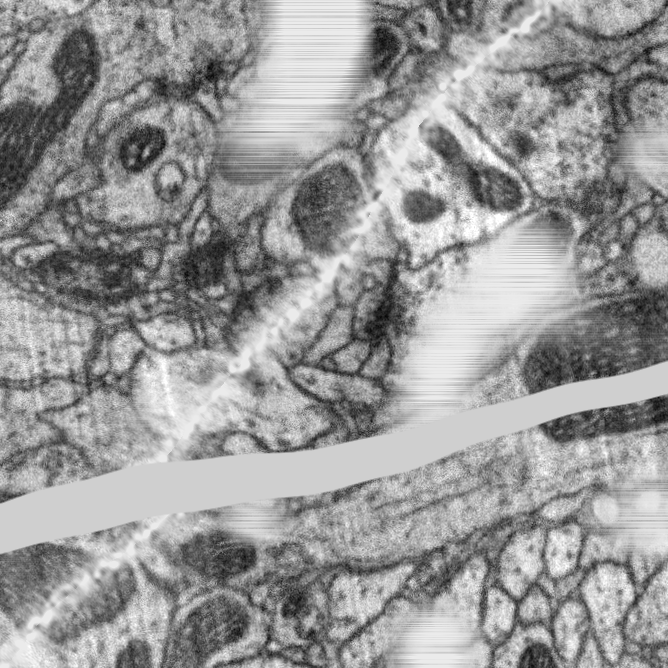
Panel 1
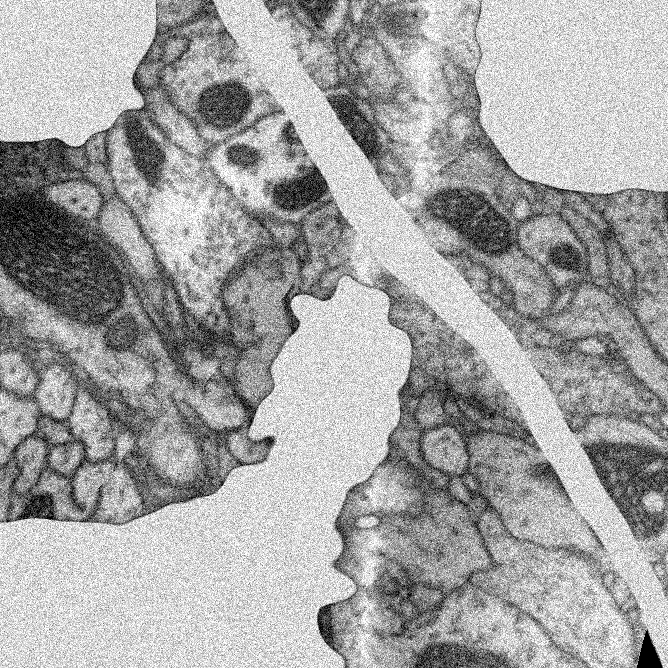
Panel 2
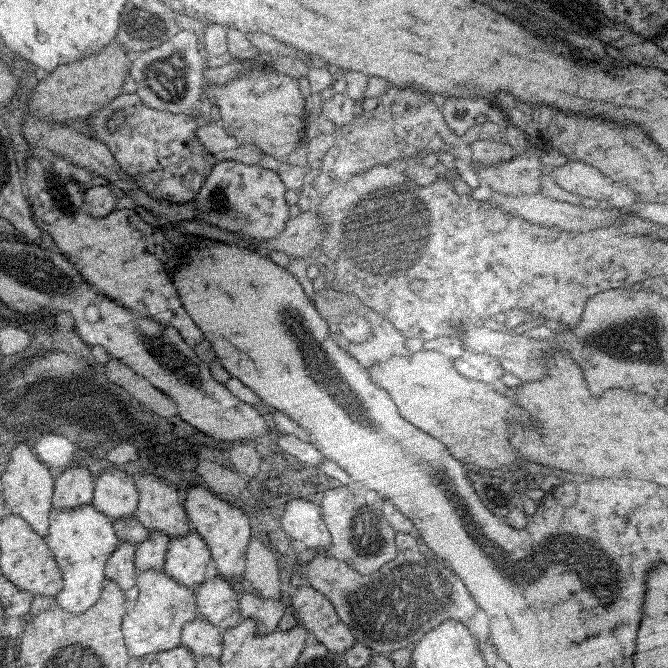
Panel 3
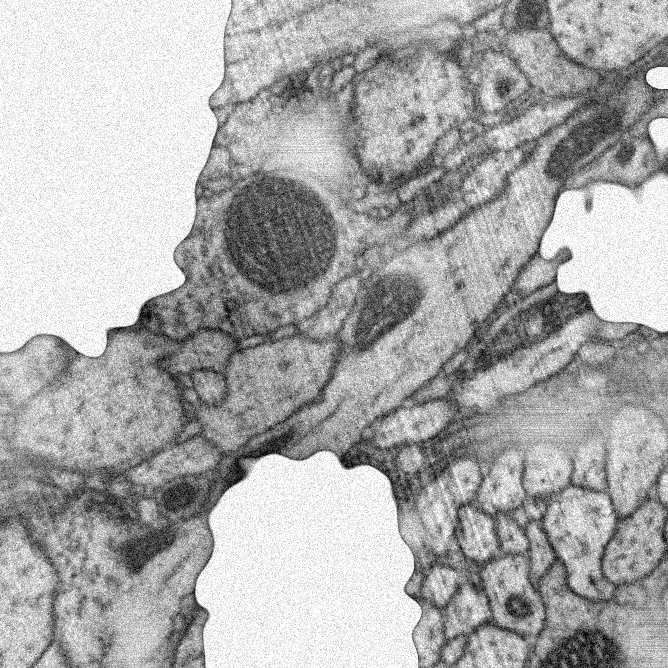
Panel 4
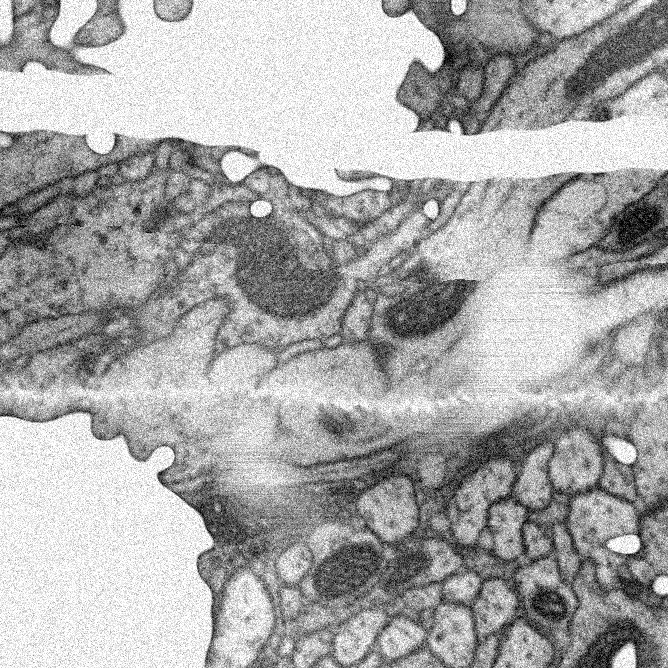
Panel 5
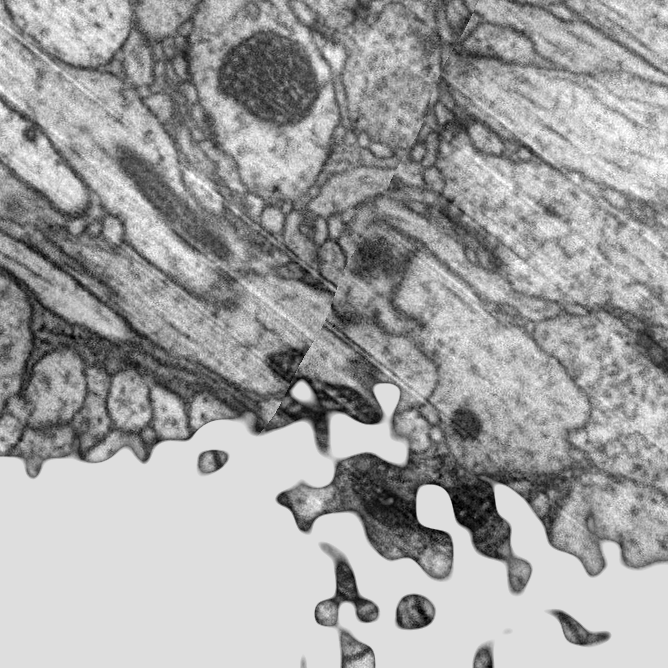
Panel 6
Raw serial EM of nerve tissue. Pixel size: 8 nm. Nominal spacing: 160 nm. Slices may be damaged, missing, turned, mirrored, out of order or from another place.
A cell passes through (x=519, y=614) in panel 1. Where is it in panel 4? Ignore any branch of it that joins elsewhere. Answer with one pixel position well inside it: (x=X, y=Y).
(x=512, y=540)

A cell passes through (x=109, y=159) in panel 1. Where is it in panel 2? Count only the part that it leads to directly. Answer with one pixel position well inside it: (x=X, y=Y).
(x=548, y=241)

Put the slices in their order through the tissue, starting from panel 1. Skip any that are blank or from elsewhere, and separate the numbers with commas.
1, 2, 3, 4, 5, 6

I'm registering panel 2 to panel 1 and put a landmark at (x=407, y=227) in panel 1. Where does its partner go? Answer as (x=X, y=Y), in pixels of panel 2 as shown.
(x=284, y=226)

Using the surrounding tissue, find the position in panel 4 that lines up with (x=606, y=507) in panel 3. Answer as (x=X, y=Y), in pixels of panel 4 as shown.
(x=61, y=507)

